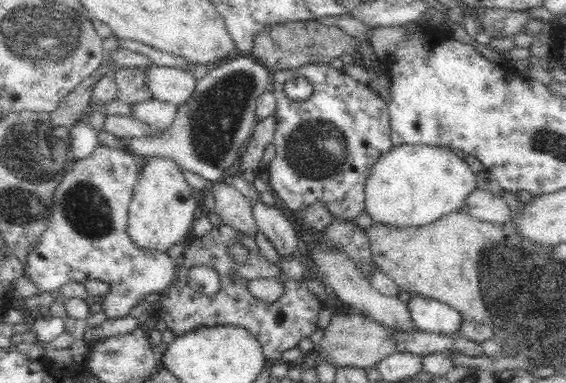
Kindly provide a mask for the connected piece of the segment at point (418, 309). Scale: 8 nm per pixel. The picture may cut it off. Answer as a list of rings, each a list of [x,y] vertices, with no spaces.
[[[410,294],[412,299],[406,301],[414,325],[418,330],[430,333],[458,334],[462,316],[446,303],[435,299],[426,299]]]

